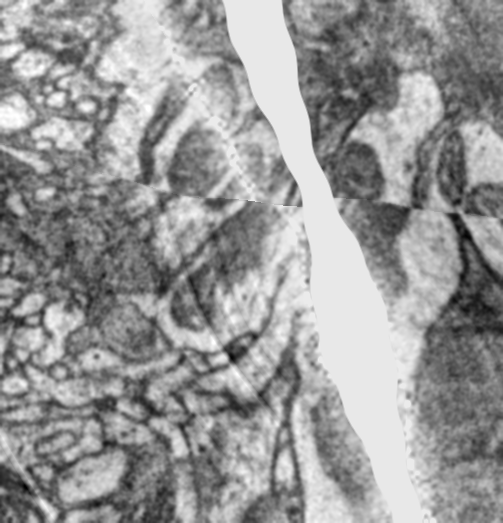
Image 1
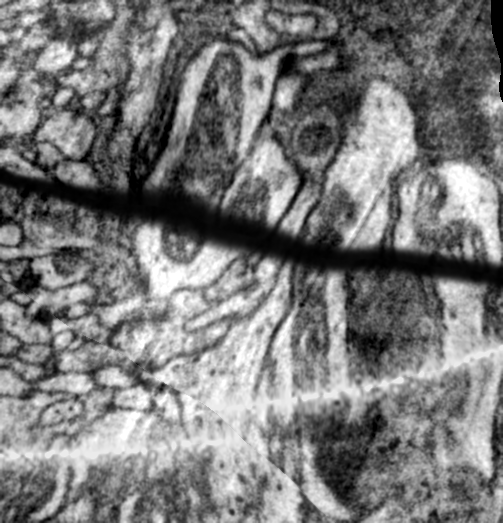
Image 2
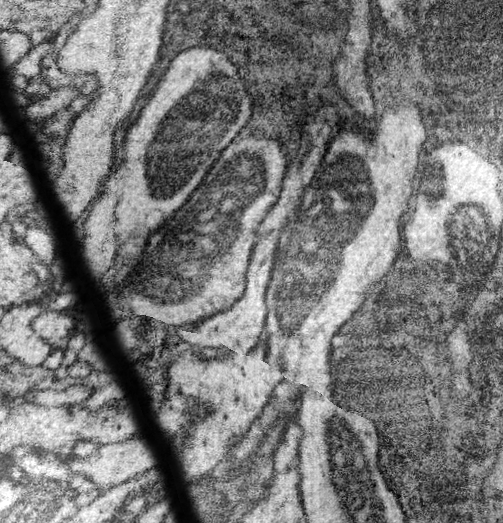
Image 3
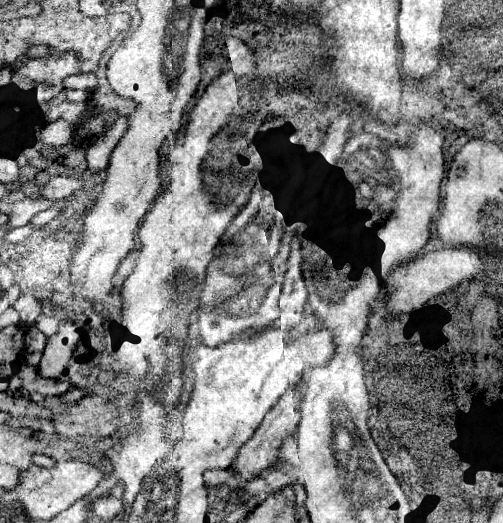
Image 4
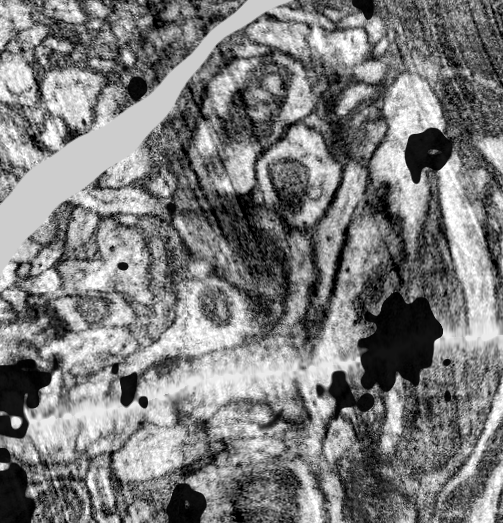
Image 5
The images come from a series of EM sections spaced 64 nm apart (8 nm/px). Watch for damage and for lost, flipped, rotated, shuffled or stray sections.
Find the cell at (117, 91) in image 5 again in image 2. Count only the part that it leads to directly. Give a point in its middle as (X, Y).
(83, 176)

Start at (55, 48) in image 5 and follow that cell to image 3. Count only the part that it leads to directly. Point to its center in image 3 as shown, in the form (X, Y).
(37, 87)

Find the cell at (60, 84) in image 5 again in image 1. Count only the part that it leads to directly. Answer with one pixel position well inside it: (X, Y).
(70, 133)

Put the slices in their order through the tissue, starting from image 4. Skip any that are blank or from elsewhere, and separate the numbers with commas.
4, 3, 1, 2, 5

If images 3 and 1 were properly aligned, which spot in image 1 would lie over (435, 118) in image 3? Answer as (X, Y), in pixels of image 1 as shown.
(455, 103)

